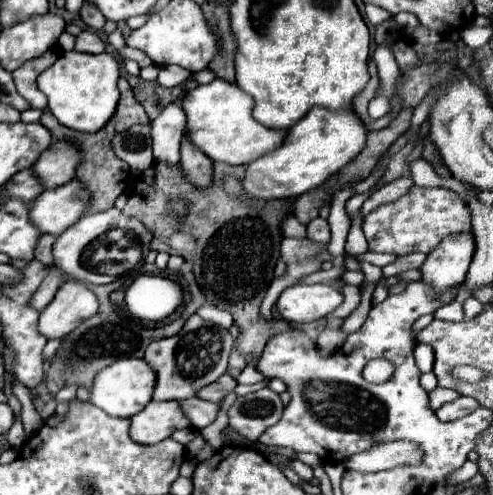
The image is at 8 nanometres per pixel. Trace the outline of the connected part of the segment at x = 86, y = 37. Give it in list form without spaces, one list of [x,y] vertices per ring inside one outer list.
[[[84,30],[76,36],[74,50],[86,52],[86,54],[100,54],[100,52],[104,52],[104,40],[98,34],[94,34],[90,30]]]

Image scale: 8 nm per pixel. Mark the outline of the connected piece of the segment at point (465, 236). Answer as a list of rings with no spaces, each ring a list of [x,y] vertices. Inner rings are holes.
[[[460,232],[454,236],[446,236],[438,248],[434,248],[422,270],[422,280],[434,284],[436,290],[446,290],[460,284],[468,272],[476,250],[474,232]]]

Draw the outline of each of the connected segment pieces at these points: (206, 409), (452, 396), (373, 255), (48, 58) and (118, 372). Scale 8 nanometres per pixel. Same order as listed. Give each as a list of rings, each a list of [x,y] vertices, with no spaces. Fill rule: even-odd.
[[[196,396],[196,398],[188,398],[188,400],[182,400],[180,406],[182,406],[184,414],[190,418],[192,426],[198,428],[198,430],[210,426],[210,424],[216,420],[218,410],[220,410],[218,404],[206,402],[206,400],[198,398],[198,396]]]
[[[436,388],[434,392],[432,392],[432,396],[430,396],[430,408],[432,410],[438,410],[444,402],[448,404],[448,402],[452,402],[452,400],[456,400],[460,394],[458,392],[454,392],[454,390],[446,390],[446,388]]]
[[[366,252],[366,254],[360,254],[360,256],[354,256],[358,262],[368,262],[368,264],[374,264],[374,266],[386,266],[390,262],[396,260],[396,254],[378,254],[378,252]]]
[[[52,48],[46,54],[42,54],[40,58],[28,60],[26,64],[22,64],[18,70],[12,72],[16,90],[20,92],[22,98],[26,98],[30,102],[30,108],[38,108],[38,110],[46,108],[46,96],[38,90],[36,78],[40,72],[44,72],[48,66],[52,66],[56,62],[56,58],[58,58],[58,50]]]
[[[126,358],[126,360],[118,360],[114,364],[110,364],[108,368],[104,368],[94,384],[92,384],[92,396],[90,402],[98,408],[102,408],[106,414],[110,416],[118,416],[118,418],[130,418],[134,414],[138,414],[150,400],[152,400],[152,392],[154,392],[154,384],[156,384],[156,376],[154,370],[150,370],[150,364],[146,364],[144,358]]]

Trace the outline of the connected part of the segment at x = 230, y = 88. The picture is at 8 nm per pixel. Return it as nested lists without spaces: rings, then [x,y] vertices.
[[[222,78],[186,92],[182,108],[186,112],[186,132],[190,134],[190,140],[204,154],[208,154],[210,160],[220,160],[230,166],[246,166],[254,162],[256,158],[278,148],[288,134],[288,130],[272,130],[256,122],[252,116],[254,100],[236,84]]]

